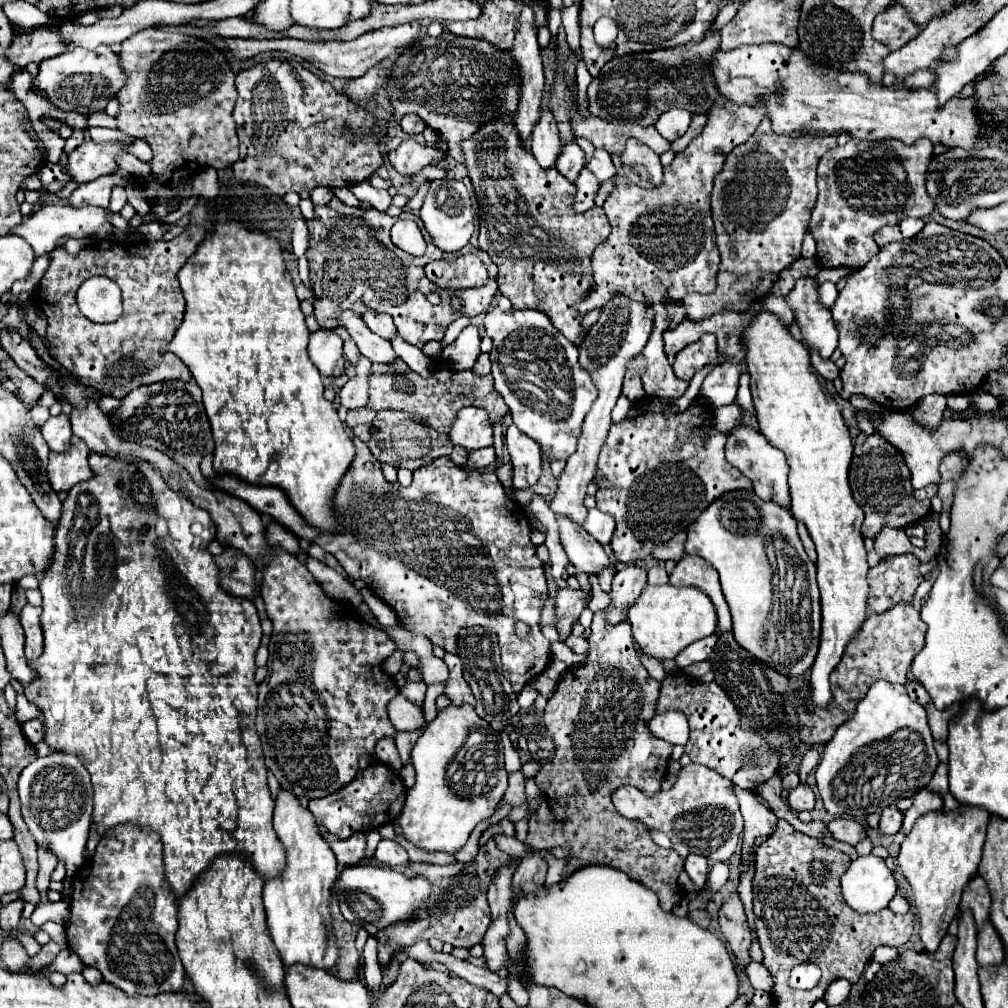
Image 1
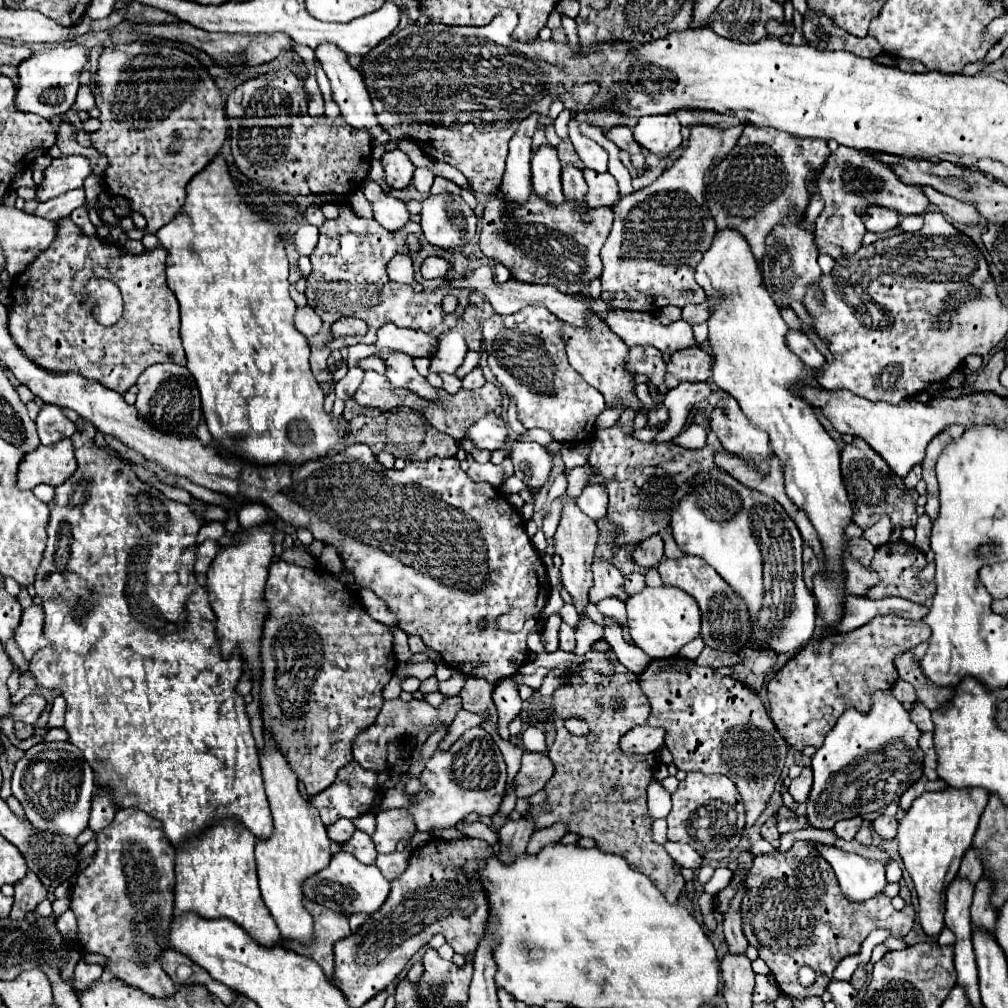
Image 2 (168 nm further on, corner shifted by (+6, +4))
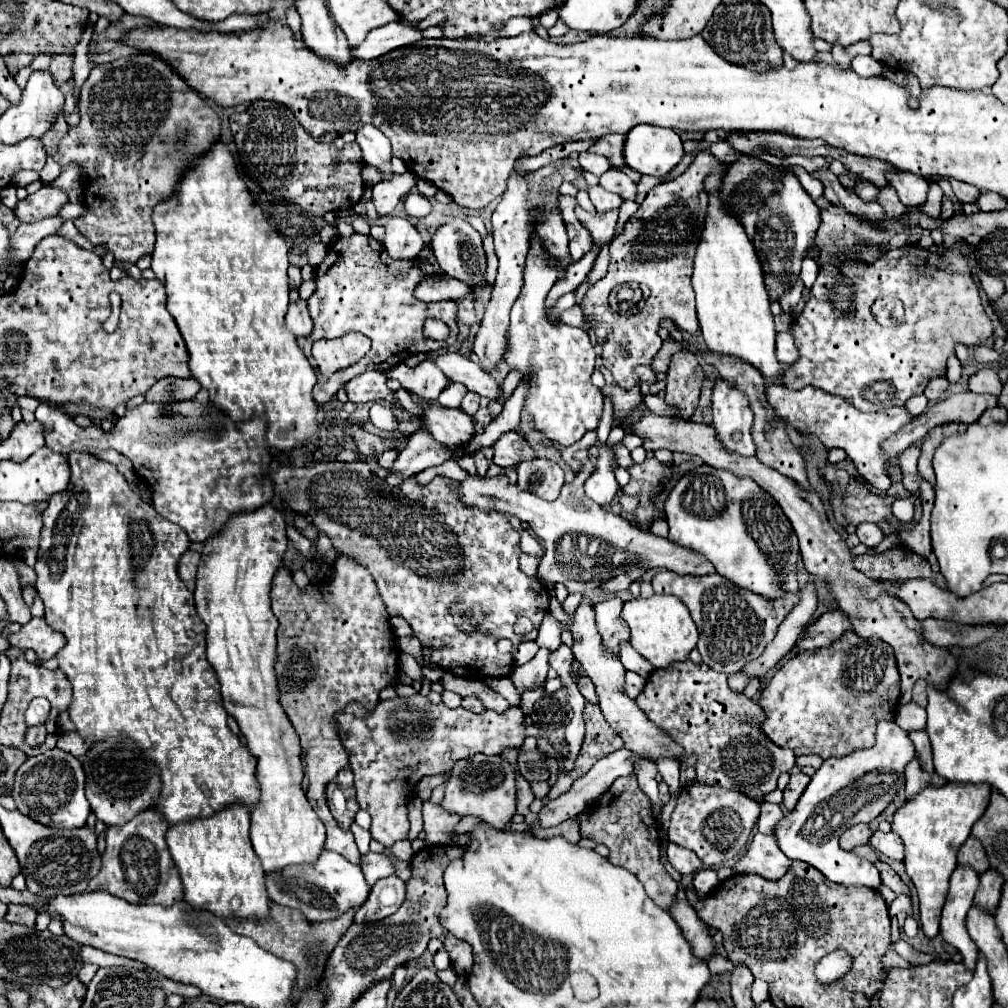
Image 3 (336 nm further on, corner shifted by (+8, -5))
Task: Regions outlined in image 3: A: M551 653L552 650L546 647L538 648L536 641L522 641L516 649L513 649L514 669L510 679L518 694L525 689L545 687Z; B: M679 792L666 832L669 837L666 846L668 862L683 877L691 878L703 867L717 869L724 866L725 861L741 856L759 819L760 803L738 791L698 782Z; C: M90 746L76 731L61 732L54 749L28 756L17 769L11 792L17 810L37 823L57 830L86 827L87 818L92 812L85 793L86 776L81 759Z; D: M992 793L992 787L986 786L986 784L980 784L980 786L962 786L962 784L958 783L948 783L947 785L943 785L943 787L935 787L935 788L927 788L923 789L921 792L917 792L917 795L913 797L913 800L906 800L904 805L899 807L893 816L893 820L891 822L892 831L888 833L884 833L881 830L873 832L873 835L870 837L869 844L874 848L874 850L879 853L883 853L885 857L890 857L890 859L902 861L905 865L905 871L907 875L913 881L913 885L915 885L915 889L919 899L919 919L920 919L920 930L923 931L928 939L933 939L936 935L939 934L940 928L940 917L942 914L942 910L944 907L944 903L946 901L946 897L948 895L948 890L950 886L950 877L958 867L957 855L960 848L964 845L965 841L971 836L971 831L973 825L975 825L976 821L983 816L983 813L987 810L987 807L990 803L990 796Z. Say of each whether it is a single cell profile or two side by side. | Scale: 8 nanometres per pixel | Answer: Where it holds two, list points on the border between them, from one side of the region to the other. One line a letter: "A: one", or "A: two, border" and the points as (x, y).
A: two, border (538, 648), (529, 660), (514, 666)
B: two, border (669, 842), (675, 842), (679, 846), (689, 848), (703, 866)
C: two, border (56, 747), (66, 750), (80, 759)
D: two, border (892, 831), (903, 843), (903, 861)

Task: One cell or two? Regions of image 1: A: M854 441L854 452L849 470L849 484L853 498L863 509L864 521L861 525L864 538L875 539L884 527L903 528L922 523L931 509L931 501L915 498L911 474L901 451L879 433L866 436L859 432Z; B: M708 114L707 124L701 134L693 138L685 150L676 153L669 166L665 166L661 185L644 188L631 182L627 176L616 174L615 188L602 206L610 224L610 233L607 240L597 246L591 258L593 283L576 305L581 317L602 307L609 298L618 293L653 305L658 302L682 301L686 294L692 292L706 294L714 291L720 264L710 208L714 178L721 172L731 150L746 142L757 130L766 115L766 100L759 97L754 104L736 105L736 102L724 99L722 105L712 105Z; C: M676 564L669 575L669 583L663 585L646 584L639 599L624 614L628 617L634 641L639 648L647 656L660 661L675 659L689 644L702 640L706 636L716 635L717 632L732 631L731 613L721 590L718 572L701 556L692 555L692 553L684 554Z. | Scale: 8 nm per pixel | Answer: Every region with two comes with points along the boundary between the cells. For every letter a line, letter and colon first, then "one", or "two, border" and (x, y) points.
A: one
B: one
C: two, border (669, 583), (675, 586), (695, 585), (700, 588), (714, 605), (717, 617), (717, 631)

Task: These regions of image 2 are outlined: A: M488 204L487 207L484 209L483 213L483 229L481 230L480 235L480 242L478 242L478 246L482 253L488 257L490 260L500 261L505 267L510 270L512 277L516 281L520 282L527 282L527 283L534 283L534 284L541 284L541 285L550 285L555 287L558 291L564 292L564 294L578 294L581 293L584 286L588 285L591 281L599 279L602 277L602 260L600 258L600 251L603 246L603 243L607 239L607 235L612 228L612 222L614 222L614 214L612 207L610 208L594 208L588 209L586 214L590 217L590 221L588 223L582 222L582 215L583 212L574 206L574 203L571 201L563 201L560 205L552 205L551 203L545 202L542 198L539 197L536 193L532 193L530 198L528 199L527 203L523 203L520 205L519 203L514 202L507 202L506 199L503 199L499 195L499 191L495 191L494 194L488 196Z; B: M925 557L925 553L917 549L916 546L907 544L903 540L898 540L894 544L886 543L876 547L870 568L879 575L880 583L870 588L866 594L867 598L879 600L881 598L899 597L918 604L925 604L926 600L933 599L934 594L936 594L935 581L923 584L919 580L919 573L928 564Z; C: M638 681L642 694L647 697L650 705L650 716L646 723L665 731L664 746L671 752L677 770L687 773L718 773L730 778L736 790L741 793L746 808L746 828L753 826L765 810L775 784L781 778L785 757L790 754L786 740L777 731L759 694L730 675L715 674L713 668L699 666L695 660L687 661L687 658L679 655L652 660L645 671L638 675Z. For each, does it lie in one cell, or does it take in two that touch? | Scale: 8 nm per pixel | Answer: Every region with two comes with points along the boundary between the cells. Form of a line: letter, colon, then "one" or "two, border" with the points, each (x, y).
A: one
B: one
C: one

